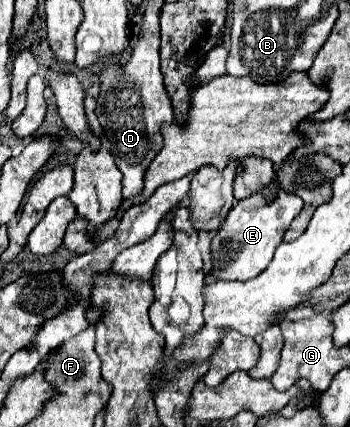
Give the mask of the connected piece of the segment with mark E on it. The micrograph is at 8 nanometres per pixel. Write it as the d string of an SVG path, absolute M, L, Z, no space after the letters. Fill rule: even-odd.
M278 187L276 201L270 205L266 205L260 195L252 195L244 201L238 201L230 209L222 229L216 233L216 241L220 241L220 245L212 247L212 251L210 251L208 277L216 279L216 281L218 279L248 281L248 279L256 277L272 261L276 247L282 243L284 231L288 229L292 219L300 213L300 209L302 209L300 197L292 197L292 195L284 193L280 187ZM224 241L228 241L228 243L224 243Z

